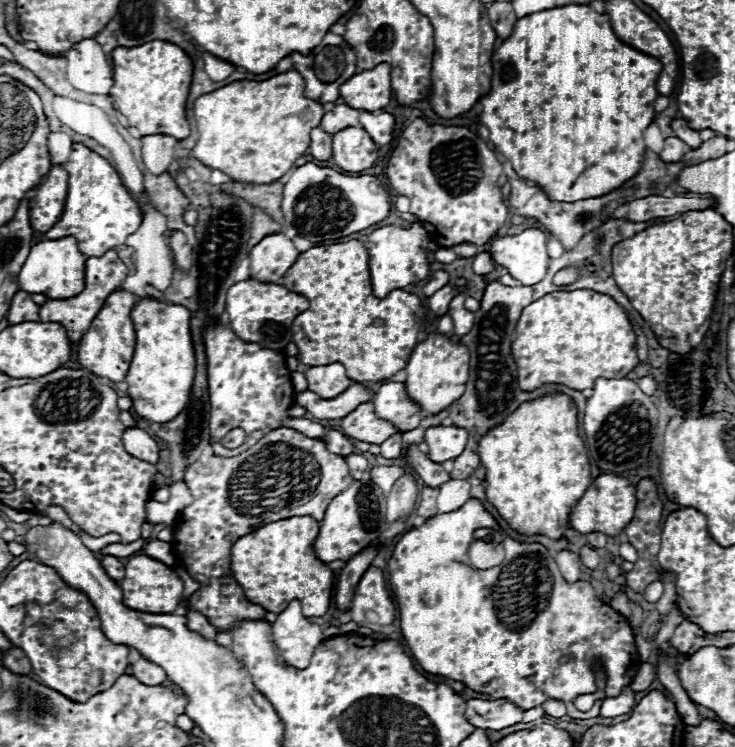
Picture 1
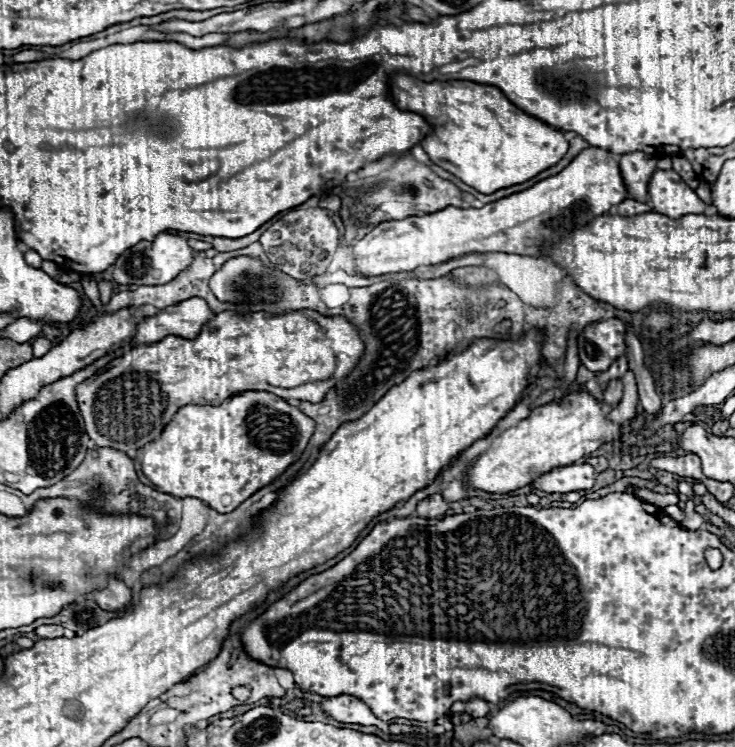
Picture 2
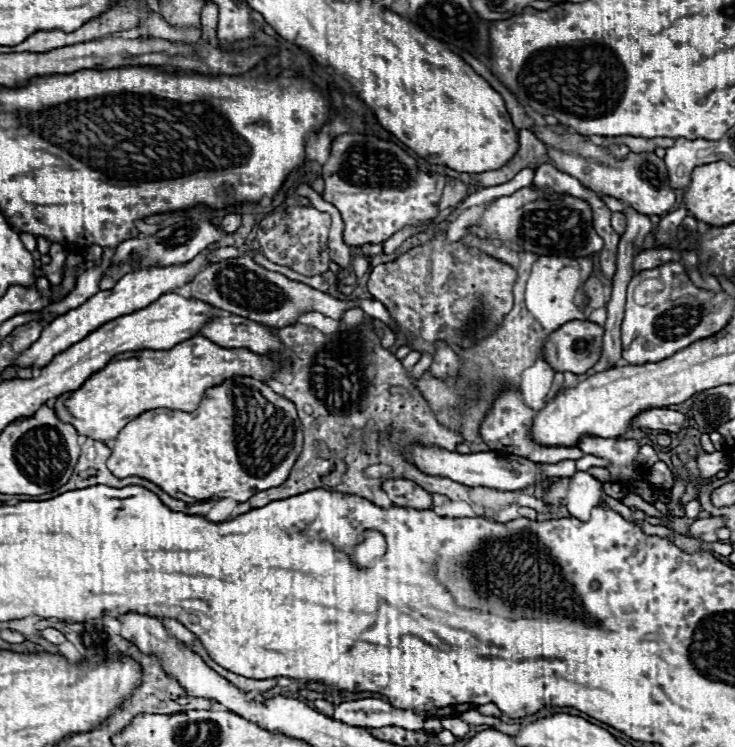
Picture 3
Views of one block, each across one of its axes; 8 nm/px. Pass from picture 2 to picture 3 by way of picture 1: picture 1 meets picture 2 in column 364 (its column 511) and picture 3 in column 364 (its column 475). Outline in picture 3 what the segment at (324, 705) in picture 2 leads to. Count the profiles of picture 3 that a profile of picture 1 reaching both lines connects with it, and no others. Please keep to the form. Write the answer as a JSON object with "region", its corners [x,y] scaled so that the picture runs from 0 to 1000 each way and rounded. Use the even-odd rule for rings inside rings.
{"region":[[[514,934],[465,940],[463,945],[457,945],[452,961],[476,972],[493,972],[493,975],[541,972],[550,977],[574,977],[580,967],[580,959],[569,956],[566,950],[541,950],[531,945],[531,940],[522,940]]]}

